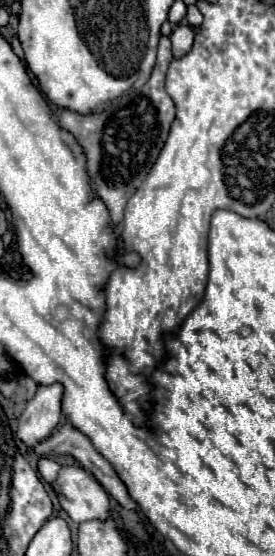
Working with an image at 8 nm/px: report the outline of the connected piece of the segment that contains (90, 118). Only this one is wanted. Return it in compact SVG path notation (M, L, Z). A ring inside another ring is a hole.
M162 36L152 76L140 90L136 90L134 94L124 94L116 104L106 106L102 112L74 114L72 110L62 110L58 114L60 126L72 132L80 142L80 146L84 148L88 158L88 176L92 190L108 206L114 226L122 222L122 212L128 198L138 190L138 186L150 172L174 120L176 114L174 102L164 90L164 78L170 62L172 62L170 38Z

